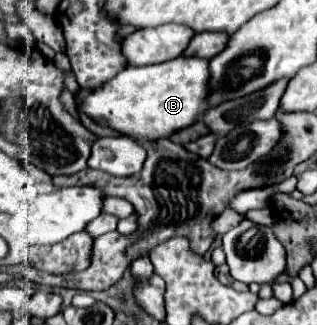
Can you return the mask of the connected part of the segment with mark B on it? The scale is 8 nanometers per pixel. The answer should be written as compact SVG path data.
M177 57L173 61L165 61L161 65L147 67L127 67L117 73L113 79L103 83L97 89L79 89L75 99L79 103L79 111L91 117L93 121L103 123L105 127L131 137L135 141L153 141L161 137L169 137L173 131L179 131L207 109L207 69L205 59Z

